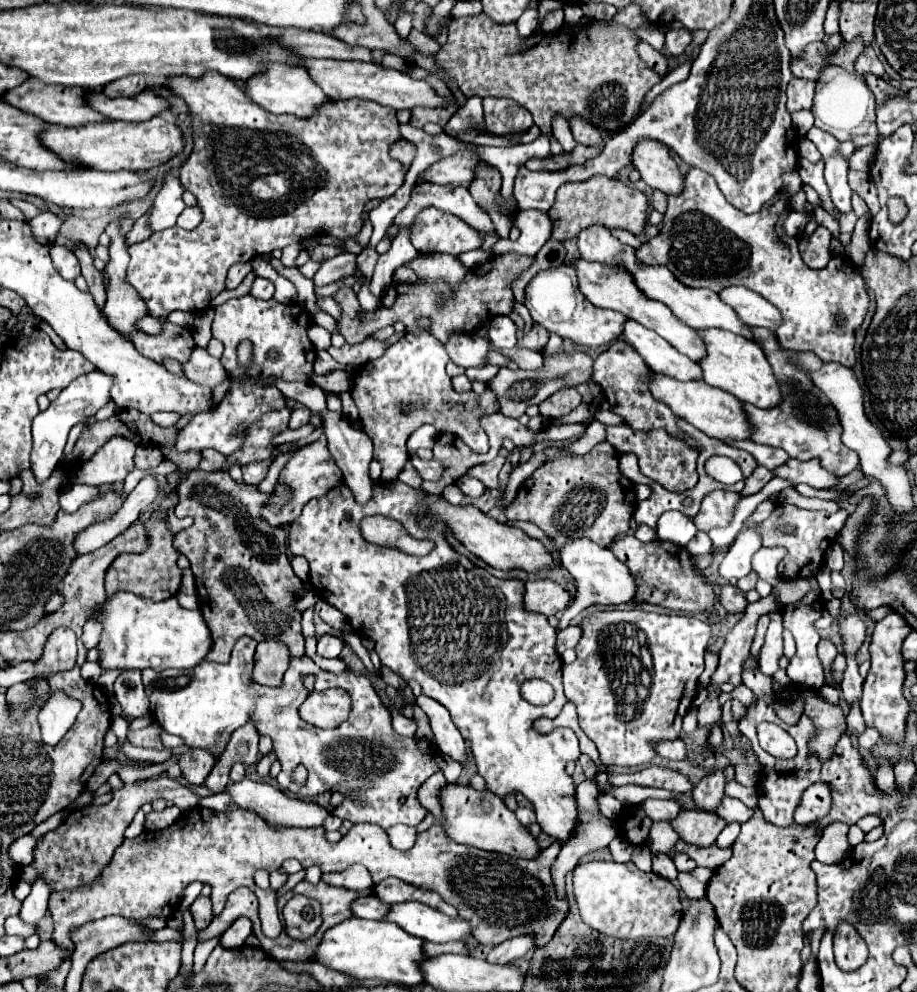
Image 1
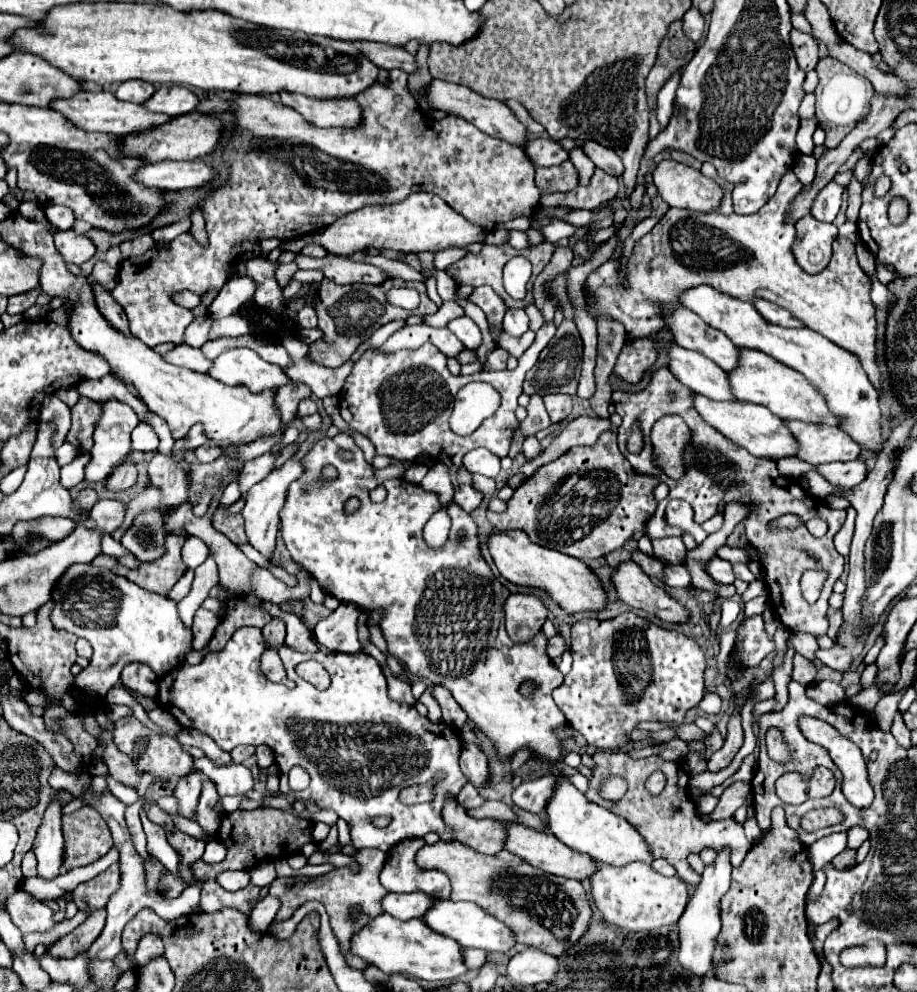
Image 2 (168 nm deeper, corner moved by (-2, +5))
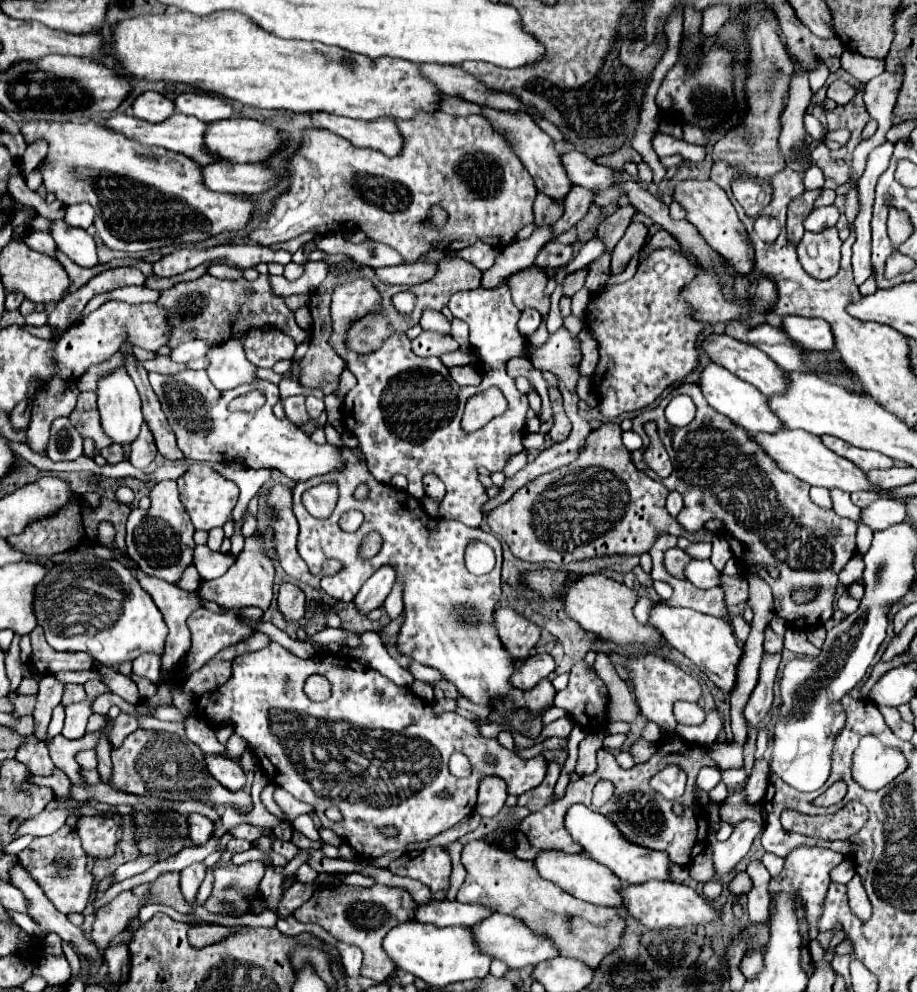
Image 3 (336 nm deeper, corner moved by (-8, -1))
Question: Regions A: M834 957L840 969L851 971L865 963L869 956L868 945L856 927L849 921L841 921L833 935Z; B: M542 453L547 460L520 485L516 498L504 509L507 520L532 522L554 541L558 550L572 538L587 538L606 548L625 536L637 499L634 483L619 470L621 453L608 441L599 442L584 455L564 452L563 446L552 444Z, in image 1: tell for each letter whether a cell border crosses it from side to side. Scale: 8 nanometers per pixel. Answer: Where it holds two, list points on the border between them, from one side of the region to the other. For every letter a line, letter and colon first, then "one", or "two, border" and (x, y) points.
A: one
B: one

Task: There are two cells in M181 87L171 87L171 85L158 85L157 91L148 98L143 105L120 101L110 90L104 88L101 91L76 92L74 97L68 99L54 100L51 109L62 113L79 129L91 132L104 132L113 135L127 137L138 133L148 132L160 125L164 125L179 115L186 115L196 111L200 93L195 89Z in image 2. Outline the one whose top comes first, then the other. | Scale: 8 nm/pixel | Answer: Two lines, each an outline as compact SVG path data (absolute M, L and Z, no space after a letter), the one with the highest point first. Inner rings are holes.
M158 85L157 91L144 102L143 107L149 112L166 113L174 118L196 111L200 93L195 89Z
M107 88L94 93L80 91L76 92L72 98L54 100L51 103L51 109L62 113L74 125L78 126L79 129L85 129L91 132L111 133L121 137L148 132L150 129L155 129L175 119L166 113L149 112L143 105L129 103L129 101L120 101Z

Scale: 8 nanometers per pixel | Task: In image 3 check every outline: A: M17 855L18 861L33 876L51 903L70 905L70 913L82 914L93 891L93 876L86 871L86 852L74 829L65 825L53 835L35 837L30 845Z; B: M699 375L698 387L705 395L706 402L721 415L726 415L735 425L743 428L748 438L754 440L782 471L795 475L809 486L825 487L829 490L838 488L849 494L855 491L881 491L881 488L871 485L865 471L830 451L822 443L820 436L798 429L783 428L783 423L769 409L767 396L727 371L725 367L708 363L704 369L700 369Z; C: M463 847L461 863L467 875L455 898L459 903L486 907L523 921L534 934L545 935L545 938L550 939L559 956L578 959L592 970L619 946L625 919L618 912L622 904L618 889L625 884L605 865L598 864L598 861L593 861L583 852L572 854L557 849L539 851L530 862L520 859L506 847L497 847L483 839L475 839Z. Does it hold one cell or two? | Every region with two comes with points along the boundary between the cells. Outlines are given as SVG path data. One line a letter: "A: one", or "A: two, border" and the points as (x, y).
A: one
B: two, border (783, 428), (773, 432), (751, 432), (745, 430)
C: two, border (531, 862), (533, 868), (543, 878), (557, 884), (573, 896), (588, 902), (617, 909)

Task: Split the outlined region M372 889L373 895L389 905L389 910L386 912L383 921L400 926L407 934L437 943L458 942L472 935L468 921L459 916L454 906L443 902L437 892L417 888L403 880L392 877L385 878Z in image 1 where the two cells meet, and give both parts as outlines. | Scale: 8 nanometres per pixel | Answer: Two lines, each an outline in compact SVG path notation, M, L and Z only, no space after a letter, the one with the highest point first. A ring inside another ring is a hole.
M392 877L385 878L372 889L373 895L376 895L379 900L388 905L392 903L415 901L425 904L425 906L430 906L430 908L440 910L440 912L443 912L450 918L459 916L458 911L454 909L454 906L451 906L450 903L443 902L443 899L437 892L417 888L403 880Z
M415 901L389 904L383 921L400 926L407 934L437 943L458 942L472 935L464 918L450 918L440 910Z

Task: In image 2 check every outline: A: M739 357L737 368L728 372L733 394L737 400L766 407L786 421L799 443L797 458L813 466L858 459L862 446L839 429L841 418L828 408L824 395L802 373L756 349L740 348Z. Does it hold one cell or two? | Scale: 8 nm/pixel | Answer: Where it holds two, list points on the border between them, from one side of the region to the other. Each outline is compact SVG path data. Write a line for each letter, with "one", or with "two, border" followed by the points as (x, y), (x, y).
A: two, border (787, 422), (797, 419), (838, 427)

